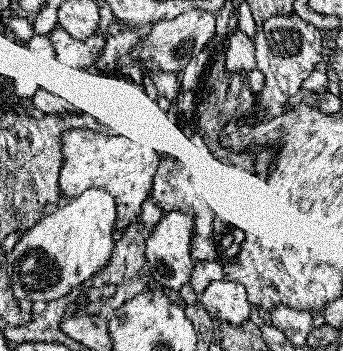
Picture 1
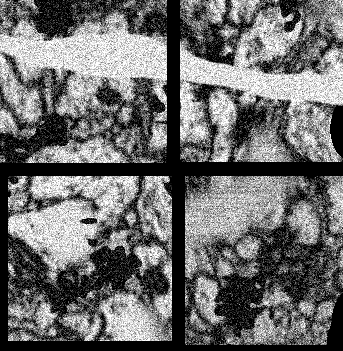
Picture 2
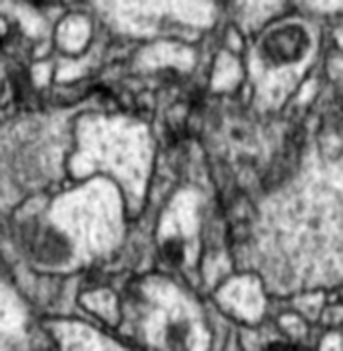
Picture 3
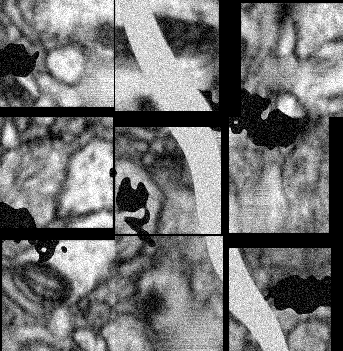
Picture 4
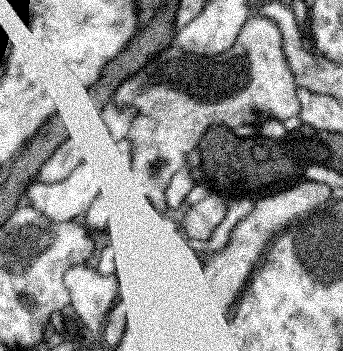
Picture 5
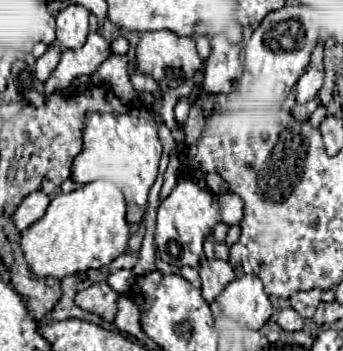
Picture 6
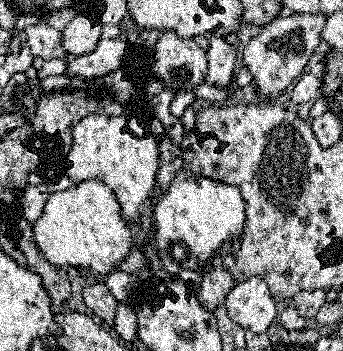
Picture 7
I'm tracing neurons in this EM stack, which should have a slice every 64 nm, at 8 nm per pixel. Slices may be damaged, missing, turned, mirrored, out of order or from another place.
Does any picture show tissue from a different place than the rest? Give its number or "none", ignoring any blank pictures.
5

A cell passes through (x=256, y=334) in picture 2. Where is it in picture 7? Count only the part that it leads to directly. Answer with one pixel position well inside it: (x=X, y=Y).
(x=308, y=304)

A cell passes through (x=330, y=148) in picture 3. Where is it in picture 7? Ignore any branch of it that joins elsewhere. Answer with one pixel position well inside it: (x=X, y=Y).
(x=327, y=127)

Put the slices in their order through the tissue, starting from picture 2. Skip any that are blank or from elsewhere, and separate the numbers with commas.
2, 4, 1, 3, 6, 7

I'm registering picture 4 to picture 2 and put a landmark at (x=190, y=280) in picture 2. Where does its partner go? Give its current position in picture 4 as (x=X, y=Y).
(x=198, y=299)

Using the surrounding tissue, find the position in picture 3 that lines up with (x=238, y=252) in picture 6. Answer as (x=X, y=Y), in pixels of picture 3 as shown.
(x=239, y=250)

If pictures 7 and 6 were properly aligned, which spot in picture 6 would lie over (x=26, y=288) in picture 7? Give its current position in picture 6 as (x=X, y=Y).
(x=15, y=306)

